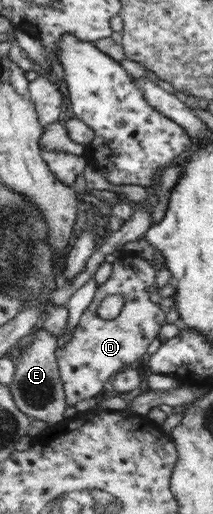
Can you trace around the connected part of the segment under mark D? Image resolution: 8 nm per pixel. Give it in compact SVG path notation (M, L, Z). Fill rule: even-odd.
M120 254L112 263L109 279L97 288L69 341L56 349L67 405L73 406L83 399L98 397L103 383L111 375L139 361L145 355L148 345L158 337L159 330L166 323L166 311L153 297L156 277L157 270L147 260L133 255ZM117 293L121 293L126 301L115 319L105 321L97 314L97 309L107 295Z

